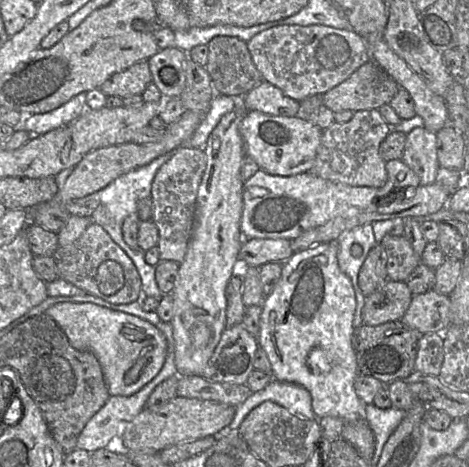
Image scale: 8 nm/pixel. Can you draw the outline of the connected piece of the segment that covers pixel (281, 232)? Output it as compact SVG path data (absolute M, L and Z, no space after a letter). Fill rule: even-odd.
M395 159L395 160L390 160L386 162L386 170L388 174L388 179L384 186L382 187L365 186L364 187L364 186L350 186L350 185L343 184L343 183L332 182L332 181L323 179L313 174L312 172L305 172L305 173L301 173L301 174L297 174L293 176L278 176L278 175L271 175L265 172L264 170L259 169L252 177L246 180L243 184L243 212L241 216L241 222L240 222L240 229L241 229L242 235L244 239L261 238L261 239L293 240L297 238L298 236L300 236L305 231L324 225L325 223L332 220L333 218L340 216L341 214L343 214L350 208L357 208L360 210L365 210L372 205L379 205L378 203L387 197L390 197L390 199L392 199L395 196L402 196L402 193L407 193L408 195L410 195L410 193L408 193L409 191L405 191L405 189L417 188L420 185L420 178L418 177L418 175L413 170L411 170L401 159Z

